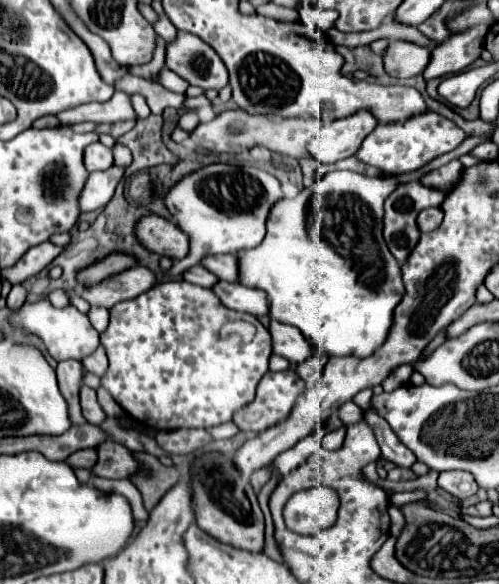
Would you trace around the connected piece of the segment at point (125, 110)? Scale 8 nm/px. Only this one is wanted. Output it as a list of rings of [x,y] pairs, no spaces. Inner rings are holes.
[[[115,91],[115,95],[105,103],[83,103],[73,109],[65,109],[57,113],[57,119],[61,125],[75,125],[83,121],[95,121],[95,123],[117,123],[125,119],[137,121],[137,113],[131,107],[129,95],[123,91]]]

